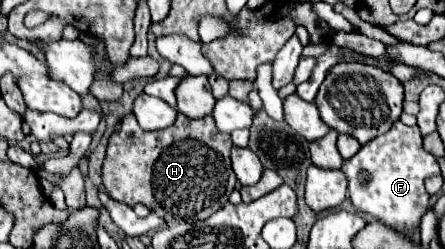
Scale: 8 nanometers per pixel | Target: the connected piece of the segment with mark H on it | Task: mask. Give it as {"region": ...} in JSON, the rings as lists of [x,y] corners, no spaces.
{"region":[[[133,113],[125,115],[121,121],[121,131],[113,133],[107,145],[107,157],[103,163],[103,183],[109,195],[115,201],[127,203],[129,207],[143,203],[157,215],[161,215],[167,223],[181,223],[181,221],[201,221],[219,211],[227,201],[231,191],[235,189],[235,173],[231,169],[231,135],[219,133],[213,117],[205,119],[189,119],[179,113],[177,121],[161,131],[143,131]]]}

